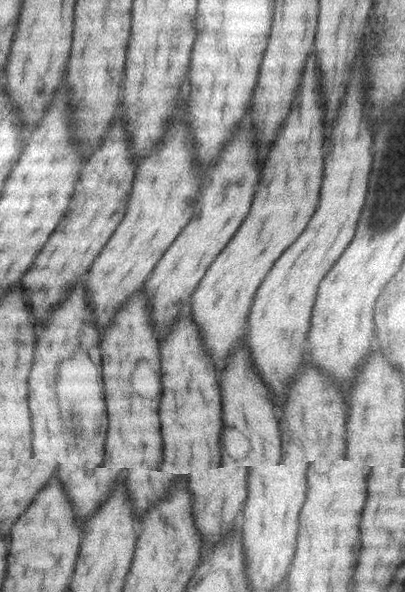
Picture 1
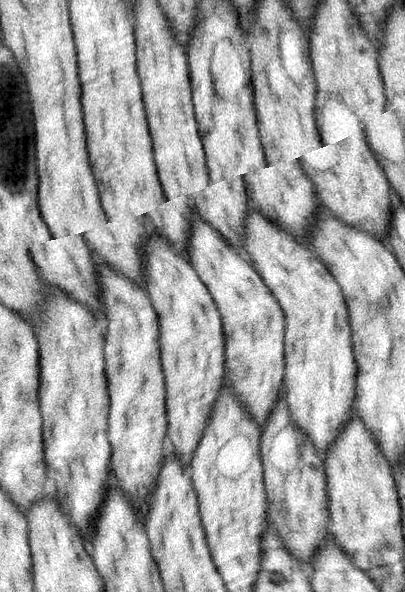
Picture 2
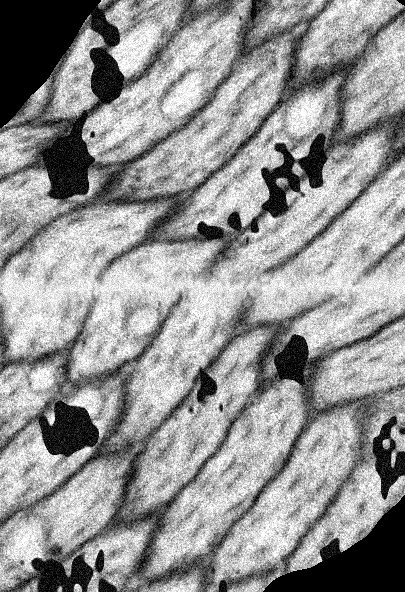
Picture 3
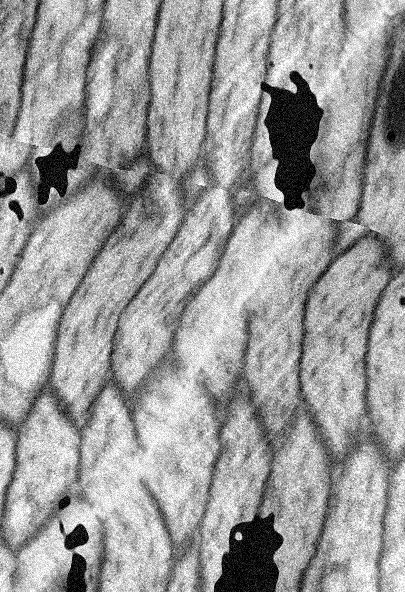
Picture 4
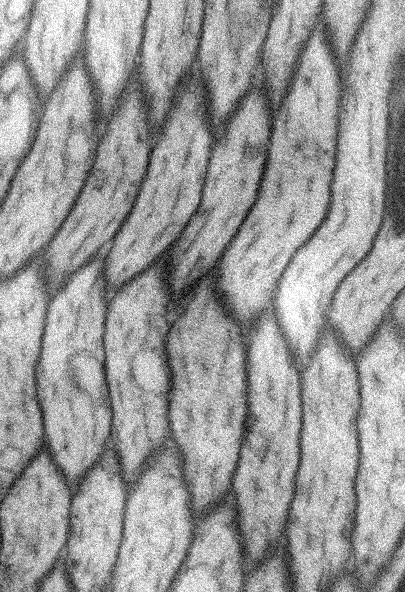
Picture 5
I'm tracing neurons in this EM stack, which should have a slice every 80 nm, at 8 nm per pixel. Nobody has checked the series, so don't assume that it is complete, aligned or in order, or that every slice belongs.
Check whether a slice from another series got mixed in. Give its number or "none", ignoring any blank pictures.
none

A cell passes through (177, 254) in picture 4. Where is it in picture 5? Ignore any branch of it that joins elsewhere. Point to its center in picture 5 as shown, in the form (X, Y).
(134, 377)

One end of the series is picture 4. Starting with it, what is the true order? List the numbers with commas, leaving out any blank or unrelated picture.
4, 2, 3, 5, 1

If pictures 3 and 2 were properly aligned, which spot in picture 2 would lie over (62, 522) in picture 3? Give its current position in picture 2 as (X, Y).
(184, 574)

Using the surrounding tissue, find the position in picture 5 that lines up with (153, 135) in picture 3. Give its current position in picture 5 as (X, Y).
(71, 182)

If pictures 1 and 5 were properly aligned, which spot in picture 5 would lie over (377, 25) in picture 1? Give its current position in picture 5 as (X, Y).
(386, 24)

